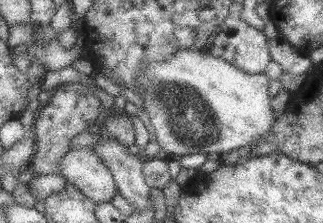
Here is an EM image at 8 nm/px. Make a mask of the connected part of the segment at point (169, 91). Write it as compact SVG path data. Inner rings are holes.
M184 48L168 62L150 65L137 80L139 97L149 113L156 141L166 153L227 153L261 140L277 122L269 96L270 78L249 74L231 62Z

